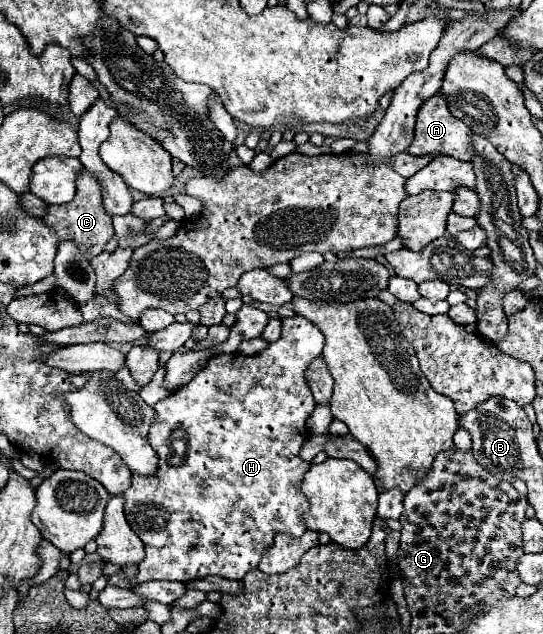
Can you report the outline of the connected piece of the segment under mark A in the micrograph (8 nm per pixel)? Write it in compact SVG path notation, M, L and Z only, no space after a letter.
M442 92L434 94L432 98L428 98L420 110L418 110L418 116L416 116L416 132L414 132L414 140L410 144L410 148L406 150L410 154L416 154L416 156L422 156L422 154L444 154L444 156L452 156L452 158L458 158L458 160L470 160L472 154L474 154L474 148L472 148L472 142L470 142L470 128L454 118L448 110L448 104L446 104L446 96Z

